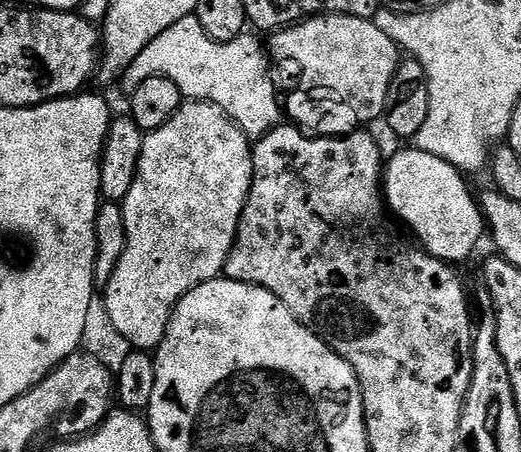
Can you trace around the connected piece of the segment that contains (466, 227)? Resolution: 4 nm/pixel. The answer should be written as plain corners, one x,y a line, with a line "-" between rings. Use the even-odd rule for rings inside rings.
413,147
400,150
384,165
384,201
389,212
418,236
421,248
447,263
468,260
482,237
484,241
482,210
465,180
462,170
452,163

